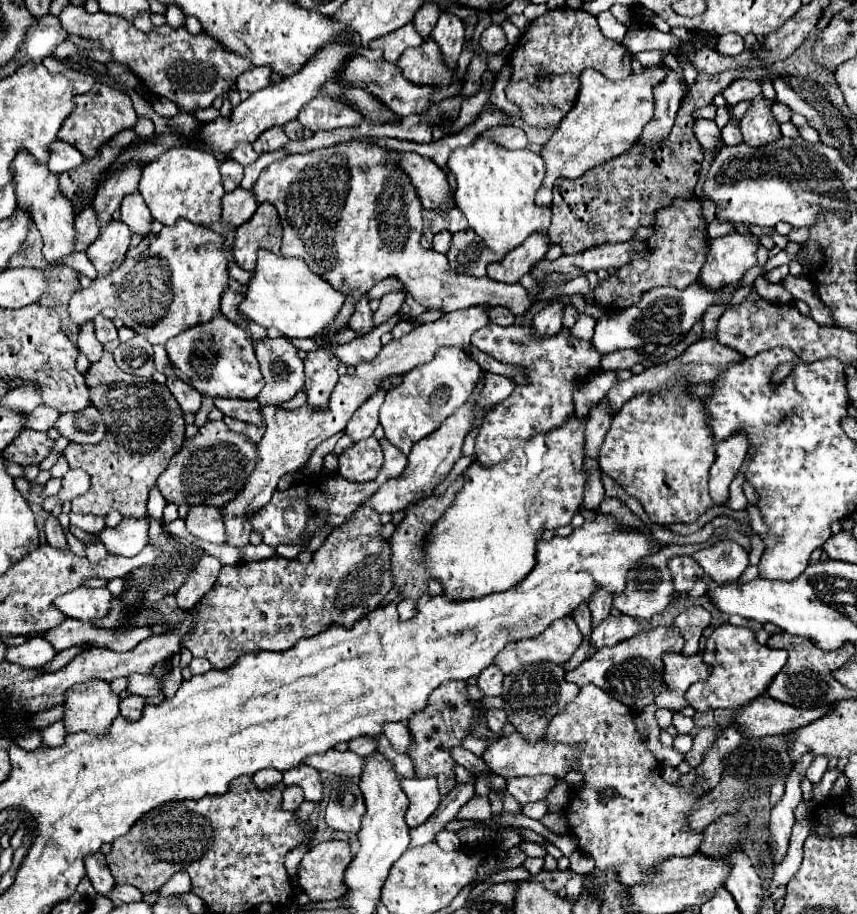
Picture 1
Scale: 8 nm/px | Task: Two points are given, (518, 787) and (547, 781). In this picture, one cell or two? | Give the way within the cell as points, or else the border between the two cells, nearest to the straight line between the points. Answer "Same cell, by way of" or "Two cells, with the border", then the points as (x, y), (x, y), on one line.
Same cell, by way of (531, 782)

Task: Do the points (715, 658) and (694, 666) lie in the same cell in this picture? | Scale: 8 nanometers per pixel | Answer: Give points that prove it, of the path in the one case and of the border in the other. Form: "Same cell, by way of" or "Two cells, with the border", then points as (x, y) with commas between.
Two cells, with the border (690, 706), (686, 698), (688, 688), (700, 680), (708, 679), (709, 676), (709, 666), (704, 662), (703, 653)

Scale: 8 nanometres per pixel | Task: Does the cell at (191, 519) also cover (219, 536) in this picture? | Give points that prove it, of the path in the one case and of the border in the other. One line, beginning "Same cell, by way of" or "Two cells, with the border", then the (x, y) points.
Same cell, by way of (202, 531)

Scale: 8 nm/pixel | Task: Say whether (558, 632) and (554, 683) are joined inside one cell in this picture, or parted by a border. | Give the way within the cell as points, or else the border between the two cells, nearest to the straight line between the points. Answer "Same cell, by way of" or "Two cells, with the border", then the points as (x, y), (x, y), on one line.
Two cells, with the border (505, 675), (517, 672), (527, 665), (539, 664), (540, 662), (551, 662), (563, 667)

